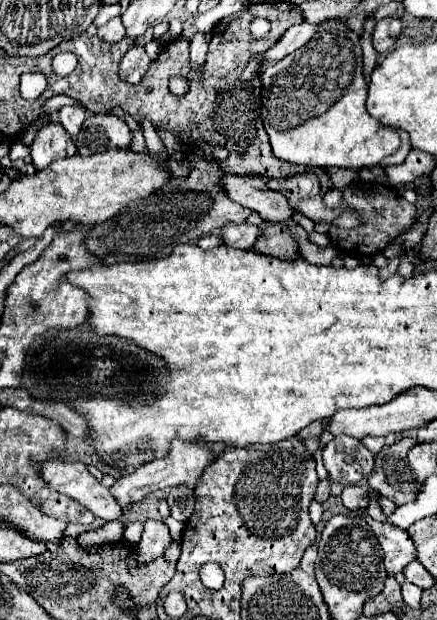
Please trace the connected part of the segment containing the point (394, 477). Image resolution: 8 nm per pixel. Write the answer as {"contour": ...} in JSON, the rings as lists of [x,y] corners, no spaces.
{"contour":[[[403,437],[399,443],[383,447],[375,455],[375,471],[367,479],[369,487],[397,505],[413,501],[419,493],[411,487],[411,471],[407,471],[407,451],[413,445],[417,445],[413,437]]]}

